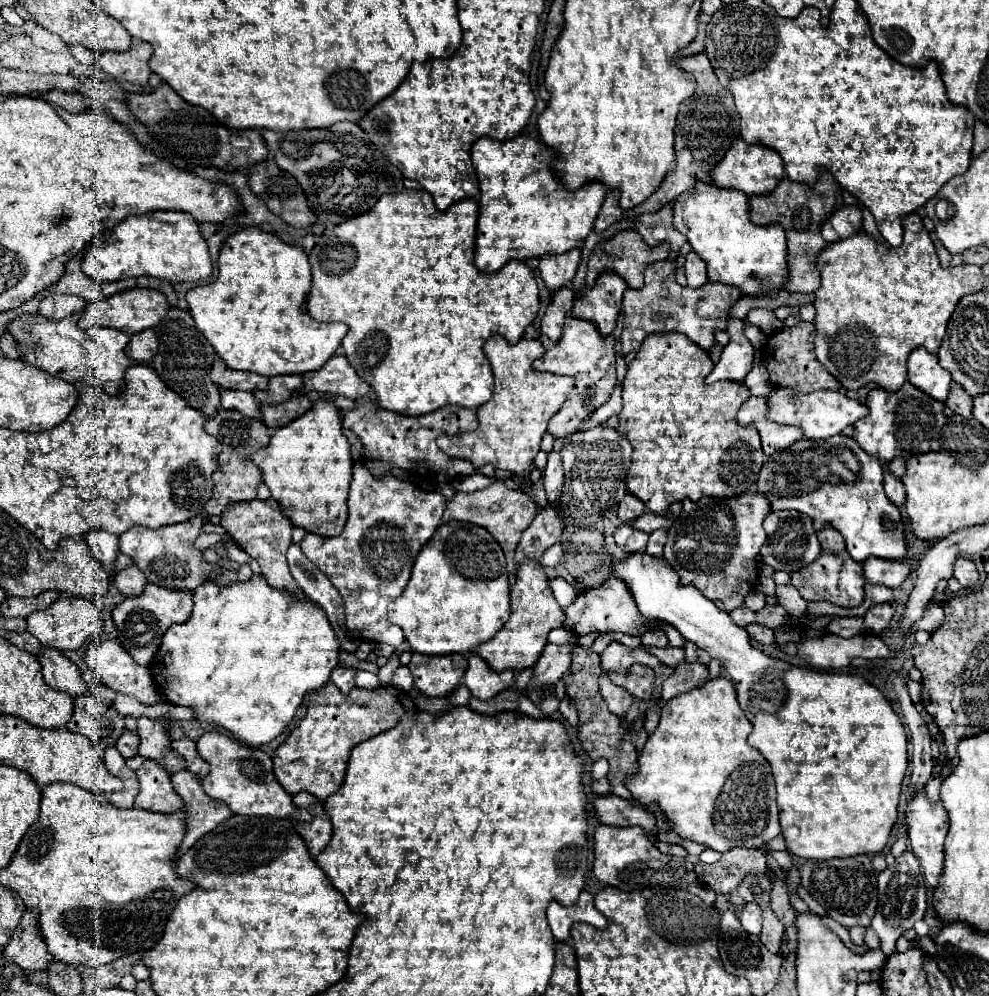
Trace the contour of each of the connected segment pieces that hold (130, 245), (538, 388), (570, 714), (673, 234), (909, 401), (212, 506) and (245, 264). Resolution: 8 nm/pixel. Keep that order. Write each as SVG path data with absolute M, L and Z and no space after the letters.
M154 212L148 216L128 216L112 230L106 230L103 241L90 245L82 260L82 270L98 284L116 282L124 278L154 276L176 282L196 282L212 274L208 246L200 234L198 224L186 212Z
M492 336L484 344L484 352L494 372L494 394L478 408L478 430L458 436L440 436L438 448L450 458L470 460L474 468L492 464L496 470L506 470L514 476L532 470L536 452L540 452L540 440L546 434L548 420L562 408L566 396L574 386L572 376L558 376L546 372L534 372L532 362L544 354L540 340L520 340L510 346L502 336Z
M565 696L559 704L559 711L564 716L564 718L570 723L571 726L578 726L578 713L575 709L572 701Z
M664 206L660 212L642 214L636 222L636 230L648 246L658 246L662 242L670 244L672 252L678 252L686 242L686 236L672 226L672 206Z
M906 382L898 392L886 392L882 388L870 390L866 406L868 406L868 416L854 424L852 438L860 444L860 448L864 448L864 452L876 456L882 462L892 462L896 456L910 458L928 452L930 440L938 436L938 432L946 422L946 416L942 414L944 402L926 396L910 382Z
M220 408L216 412L216 416L208 418L206 432L210 436L214 436L222 444L222 452L218 456L220 464L218 464L218 470L214 472L214 484L216 484L214 486L214 496L206 504L206 512L210 516L220 516L220 514L224 514L224 508L228 508L230 504L246 502L246 500L256 498L256 488L258 488L258 484L262 480L262 474L256 468L256 464L250 460L250 454L268 446L270 430L260 420L248 420L246 416L242 416L236 410Z
M248 228L232 234L220 250L218 280L206 286L196 286L186 294L190 314L196 328L212 344L216 354L232 370L256 372L272 378L282 374L306 374L320 370L340 348L348 326L340 322L316 322L306 314L306 296L310 292L310 262L302 248L284 244L278 236Z

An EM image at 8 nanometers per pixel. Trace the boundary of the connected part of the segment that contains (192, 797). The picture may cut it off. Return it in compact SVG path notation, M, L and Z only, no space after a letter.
M180 770L172 776L172 786L178 792L178 796L184 800L184 812L186 812L186 836L174 856L178 860L198 838L214 830L218 824L228 820L232 816L230 808L220 802L212 800L202 792L202 784L196 780L194 774L188 770Z

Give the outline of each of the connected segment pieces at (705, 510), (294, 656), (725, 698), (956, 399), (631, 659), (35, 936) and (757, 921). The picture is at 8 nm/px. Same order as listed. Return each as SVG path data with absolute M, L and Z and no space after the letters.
M742 494L736 498L702 498L700 502L684 500L682 514L668 530L664 560L676 568L680 584L696 586L706 598L720 600L728 612L744 604L744 596L758 584L760 548L766 540L762 528L770 512L766 496Z
M252 576L248 582L236 582L232 586L220 586L216 582L206 582L206 584L198 586L194 590L194 612L192 612L192 616L184 624L174 624L172 628L166 630L166 634L162 636L162 644L160 644L160 648L156 652L156 660L150 662L148 670L152 674L152 680L154 680L160 696L166 702L170 702L174 706L188 706L188 708L194 710L194 718L200 724L210 722L210 724L222 726L228 732L232 732L232 736L238 742L244 742L248 746L258 748L262 744L272 742L276 736L280 736L284 732L286 724L292 720L292 716L298 710L298 706L302 704L306 692L320 688L330 678L332 668L338 666L338 648L340 648L340 644L338 644L336 632L332 630L332 626L330 626L330 622L326 618L326 612L318 604L312 604L312 602L308 604L308 600L298 602L294 596L288 596L286 592L278 592L278 590L270 588L264 576Z
M726 678L708 680L702 688L674 696L668 702L668 710L670 712L662 712L658 728L648 736L640 750L636 774L624 780L632 798L646 808L656 804L668 822L664 830L672 830L686 840L718 852L726 852L734 846L762 848L780 832L774 778L770 764L762 754L746 744L752 724L738 706L732 682Z
M952 384L952 390L950 390L950 396L946 400L946 406L954 412L954 414L960 414L964 418L970 418L972 416L972 398L958 386L958 384Z
M612 642L600 656L600 666L602 666L602 672L628 672L628 668L632 664L644 664L644 666L650 666L654 670L660 668L660 662L656 656L652 656L650 652L646 652L644 648L628 648L624 644L618 644L618 642Z
M24 912L16 932L12 934L8 946L4 948L4 958L12 960L26 972L48 970L48 966L54 962L44 946L36 922L38 918L32 912Z
M748 902L744 906L744 910L740 912L740 922L742 922L742 928L752 934L752 936L758 936L760 934L760 928L762 928L762 910L756 902Z

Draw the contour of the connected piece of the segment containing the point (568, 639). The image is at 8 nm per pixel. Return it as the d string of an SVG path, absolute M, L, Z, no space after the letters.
M558 628L558 630L552 630L552 632L550 632L550 638L548 638L548 640L550 640L552 644L556 644L556 646L566 646L566 644L576 644L578 636L566 632L566 628Z

